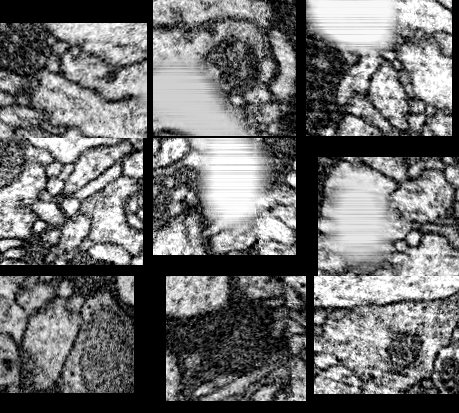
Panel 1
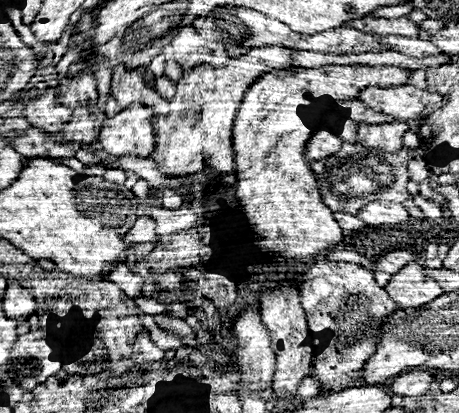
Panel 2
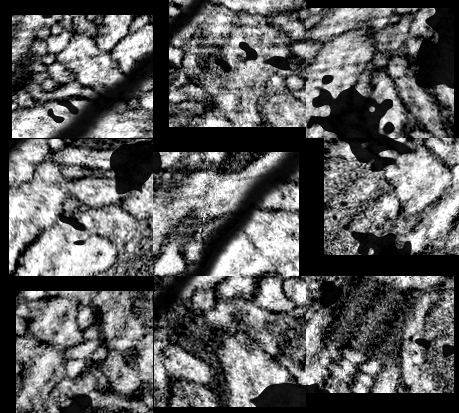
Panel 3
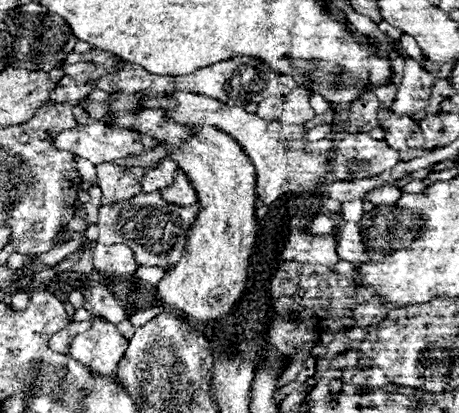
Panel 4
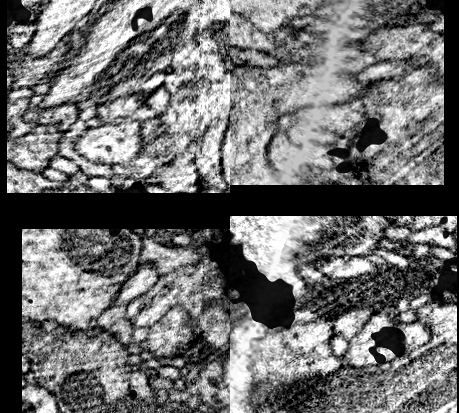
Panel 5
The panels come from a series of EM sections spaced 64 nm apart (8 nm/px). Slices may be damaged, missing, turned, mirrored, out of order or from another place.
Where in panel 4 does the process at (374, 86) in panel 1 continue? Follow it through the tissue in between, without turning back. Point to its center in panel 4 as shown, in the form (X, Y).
(414, 96)

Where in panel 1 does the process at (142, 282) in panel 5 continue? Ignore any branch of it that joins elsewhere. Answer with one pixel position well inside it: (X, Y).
(329, 263)

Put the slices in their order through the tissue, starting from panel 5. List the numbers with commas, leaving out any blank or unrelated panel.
5, 2, 4, 3, 1

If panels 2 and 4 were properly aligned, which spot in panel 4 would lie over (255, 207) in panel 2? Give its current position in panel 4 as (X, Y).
(241, 254)

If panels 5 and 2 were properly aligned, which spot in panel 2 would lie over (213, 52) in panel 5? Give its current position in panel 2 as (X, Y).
(217, 38)

